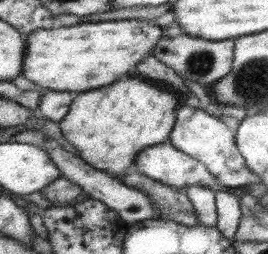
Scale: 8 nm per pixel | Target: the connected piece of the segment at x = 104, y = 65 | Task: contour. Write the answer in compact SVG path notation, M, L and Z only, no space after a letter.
M135 19L77 23L67 27L58 25L47 30L41 28L25 35L26 52L22 75L23 78L45 88L46 91L69 92L71 94L93 91L113 84L119 80L119 76L127 74L127 70L138 66L147 54L152 54L151 50L159 42L159 38L163 38L159 26Z

